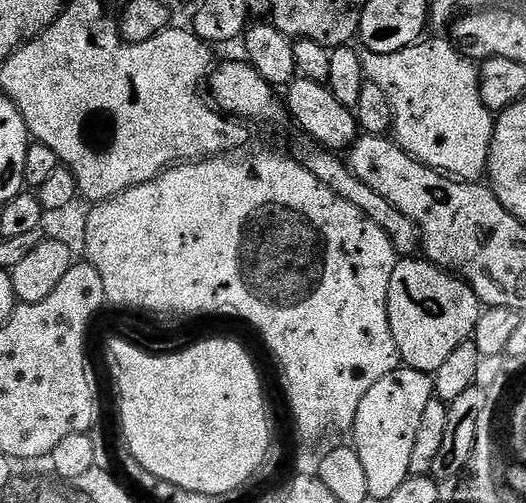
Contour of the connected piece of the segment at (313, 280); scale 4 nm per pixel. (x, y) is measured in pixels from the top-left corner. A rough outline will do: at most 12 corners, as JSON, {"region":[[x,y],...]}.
{"region":[[291,156],[91,206],[105,302],[260,325],[304,437],[401,368],[378,223]]}

